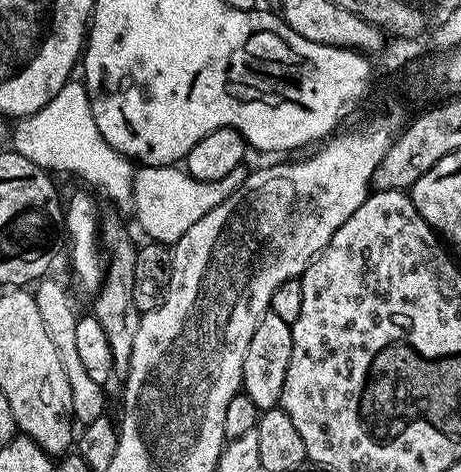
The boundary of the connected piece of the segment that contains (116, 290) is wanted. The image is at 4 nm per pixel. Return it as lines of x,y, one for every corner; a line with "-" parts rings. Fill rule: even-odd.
106,214
100,223
100,241
108,254
106,259
106,275
102,285
95,294
92,315
97,319
104,335
108,338
108,345
112,348
113,367
117,376
124,377
130,366
133,340
139,330
142,314
132,301
133,268
136,265
137,246
133,245
127,231
114,215

